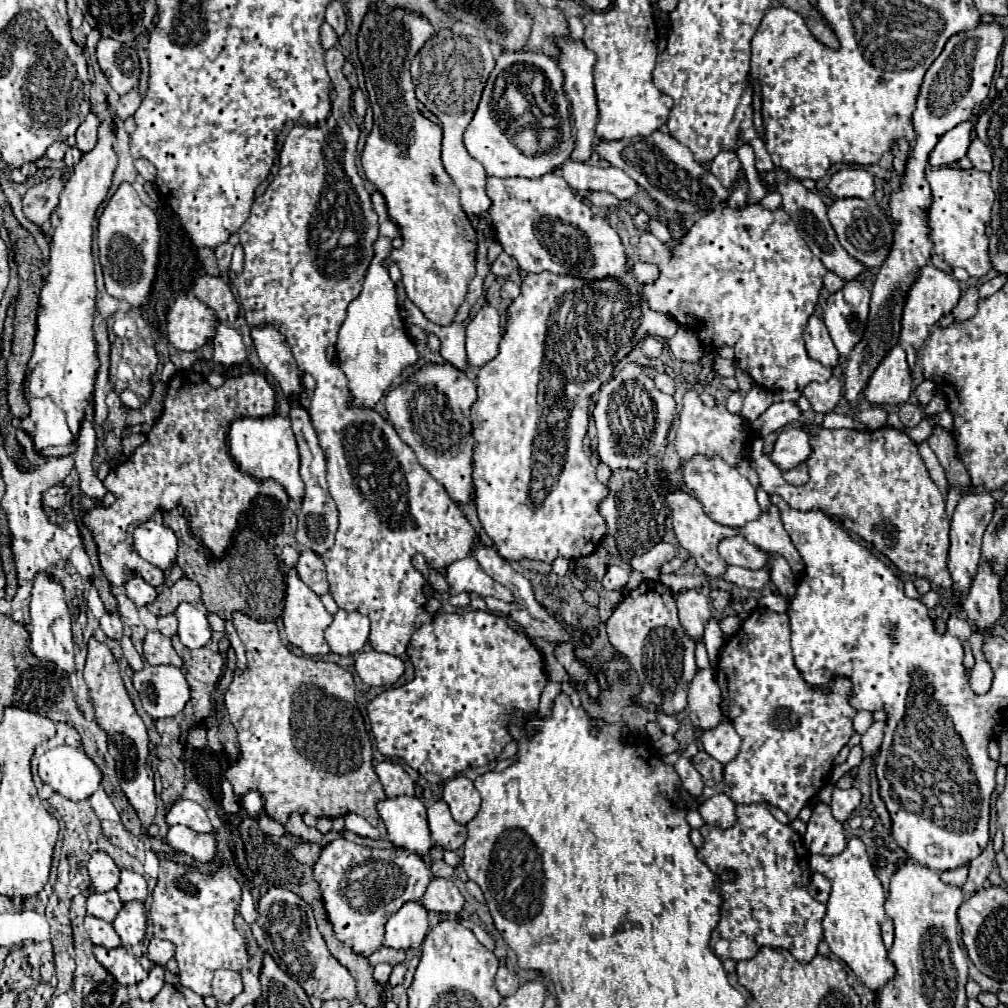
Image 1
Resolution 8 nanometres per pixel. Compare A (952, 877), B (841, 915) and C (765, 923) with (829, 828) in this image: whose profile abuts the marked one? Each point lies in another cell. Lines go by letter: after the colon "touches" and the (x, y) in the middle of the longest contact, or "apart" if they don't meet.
A: apart
B: touches (833, 854)
C: touches (805, 846)

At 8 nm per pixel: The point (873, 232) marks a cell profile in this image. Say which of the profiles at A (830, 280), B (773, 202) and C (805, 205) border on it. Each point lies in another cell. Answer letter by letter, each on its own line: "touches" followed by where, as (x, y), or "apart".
A: apart
B: apart
C: touches (839, 240)

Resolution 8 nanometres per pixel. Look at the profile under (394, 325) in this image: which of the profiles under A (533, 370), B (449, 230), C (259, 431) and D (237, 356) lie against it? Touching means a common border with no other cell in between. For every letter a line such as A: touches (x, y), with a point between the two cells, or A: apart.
A: apart
B: touches (388, 213)
C: apart
D: apart

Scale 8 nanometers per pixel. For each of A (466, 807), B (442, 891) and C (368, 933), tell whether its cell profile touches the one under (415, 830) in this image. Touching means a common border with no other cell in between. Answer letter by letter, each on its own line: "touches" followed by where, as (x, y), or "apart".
A: apart
B: apart
C: touches (410, 851)

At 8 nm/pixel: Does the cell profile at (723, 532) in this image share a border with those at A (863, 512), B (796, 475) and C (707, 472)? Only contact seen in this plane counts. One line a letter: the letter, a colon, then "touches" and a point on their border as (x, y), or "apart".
A: apart
B: apart
C: touches (705, 512)

